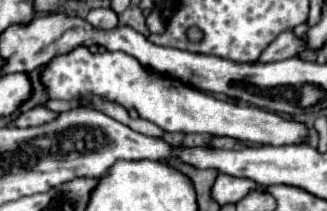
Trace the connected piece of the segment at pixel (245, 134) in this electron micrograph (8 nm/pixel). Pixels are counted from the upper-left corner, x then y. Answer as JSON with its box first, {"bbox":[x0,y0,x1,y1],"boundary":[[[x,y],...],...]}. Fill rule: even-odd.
{"bbox":[41,46,307,146],"boundary":[[[81,46],[71,54],[53,58],[41,76],[47,86],[49,98],[73,100],[79,98],[85,104],[89,94],[99,94],[105,100],[113,100],[121,106],[135,108],[141,118],[157,124],[165,132],[203,132],[211,136],[229,136],[241,142],[259,142],[271,146],[297,144],[305,138],[307,128],[301,122],[285,120],[277,114],[259,110],[257,106],[237,106],[231,102],[215,100],[211,94],[183,86],[175,78],[155,74],[155,70],[143,68],[135,58],[123,52],[97,52],[91,54],[89,48]]]}

